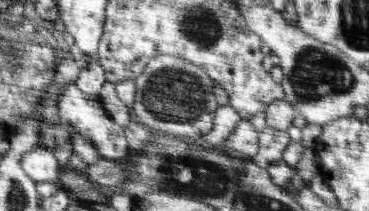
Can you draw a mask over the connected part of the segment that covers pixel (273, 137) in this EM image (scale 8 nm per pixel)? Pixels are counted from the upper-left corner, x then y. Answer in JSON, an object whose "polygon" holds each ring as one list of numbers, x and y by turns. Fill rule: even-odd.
{"polygon":[[265,127,259,133,258,153,251,157,251,161,267,169,269,164,282,160,287,145,292,141,286,131,280,131,273,127]]}

